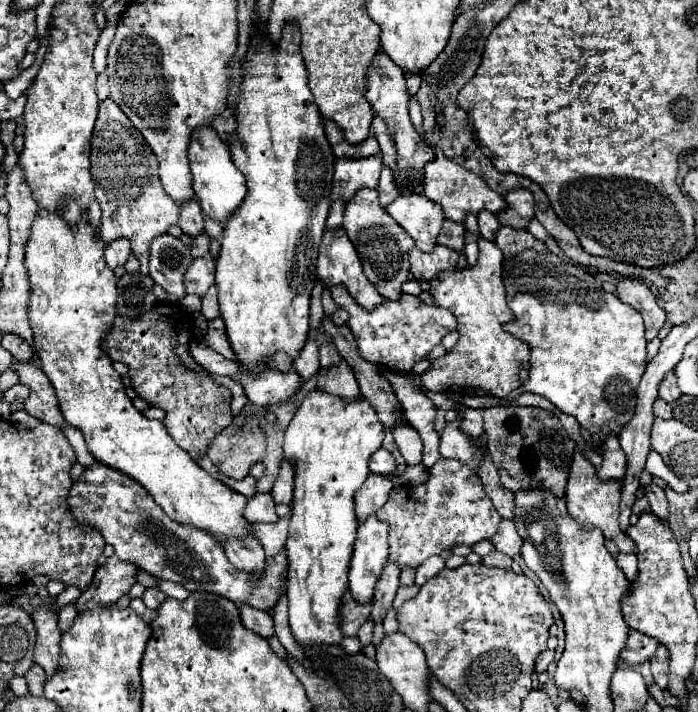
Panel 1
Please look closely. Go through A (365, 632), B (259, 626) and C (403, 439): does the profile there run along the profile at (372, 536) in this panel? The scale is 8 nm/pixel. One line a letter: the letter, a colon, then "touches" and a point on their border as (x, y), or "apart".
A: apart
B: apart
C: apart

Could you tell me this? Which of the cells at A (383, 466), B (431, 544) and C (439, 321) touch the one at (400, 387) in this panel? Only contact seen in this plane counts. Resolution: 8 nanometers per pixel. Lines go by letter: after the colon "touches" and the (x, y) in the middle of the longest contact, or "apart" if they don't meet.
A: apart
B: touches (434, 463)
C: touches (391, 370)

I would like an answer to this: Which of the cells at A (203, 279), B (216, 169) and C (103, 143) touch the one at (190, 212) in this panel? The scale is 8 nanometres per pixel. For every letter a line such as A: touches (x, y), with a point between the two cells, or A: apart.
A: apart
B: touches (198, 205)
C: touches (178, 213)

